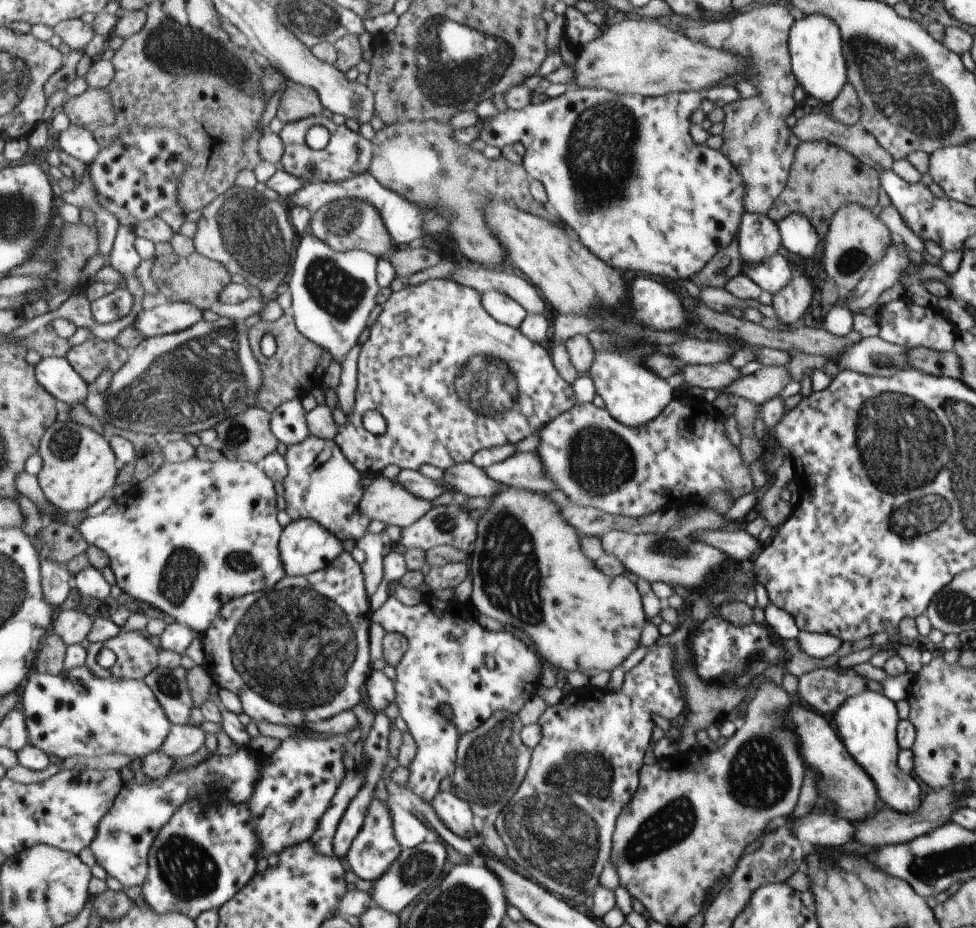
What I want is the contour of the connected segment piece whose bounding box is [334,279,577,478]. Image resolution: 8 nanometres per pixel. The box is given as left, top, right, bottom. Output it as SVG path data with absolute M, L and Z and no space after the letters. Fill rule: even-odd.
M428 279L417 285L405 283L402 290L391 291L389 298L383 302L382 311L369 327L369 338L360 344L355 404L346 418L339 422L339 434L334 438L346 453L347 460L364 477L380 475L387 464L417 471L421 464L445 470L455 464L470 462L483 449L516 444L577 403L573 386L553 368L549 354L530 337L523 336L521 329L496 321L481 308L479 296L481 294L473 288L453 280ZM475 356L495 357L515 372L515 380L519 380L519 404L514 404L507 416L479 416L457 398L453 390L455 372L463 362L467 366L467 360ZM367 410L376 411L383 418L386 424L383 434L372 434L363 428L362 415Z

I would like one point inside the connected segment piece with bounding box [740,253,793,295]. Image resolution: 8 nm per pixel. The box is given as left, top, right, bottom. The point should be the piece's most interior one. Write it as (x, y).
(771, 275)

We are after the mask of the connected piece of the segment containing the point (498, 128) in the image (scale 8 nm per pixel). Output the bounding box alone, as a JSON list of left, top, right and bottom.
[479,86,745,279]

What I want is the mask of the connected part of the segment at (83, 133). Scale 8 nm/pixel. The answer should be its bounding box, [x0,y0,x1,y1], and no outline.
[58,124,102,164]

